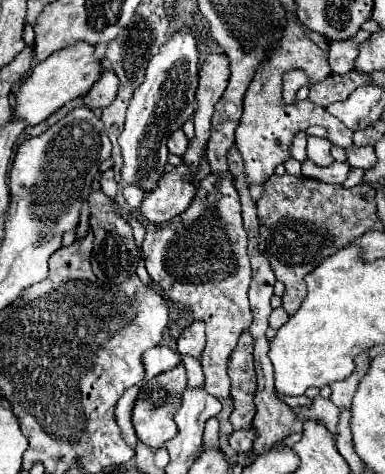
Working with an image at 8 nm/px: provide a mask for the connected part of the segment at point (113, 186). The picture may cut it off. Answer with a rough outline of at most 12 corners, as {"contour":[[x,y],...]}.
{"contour":[[111,169],[101,175],[101,191],[115,197],[119,183]]}

